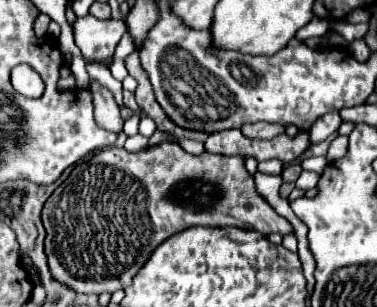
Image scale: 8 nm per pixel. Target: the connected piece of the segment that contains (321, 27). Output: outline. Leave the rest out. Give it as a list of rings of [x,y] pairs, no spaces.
[[[314,16],[314,18],[305,25],[305,28],[301,28],[301,30],[296,33],[295,37],[302,41],[306,41],[312,37],[323,37],[329,29],[329,21]]]

